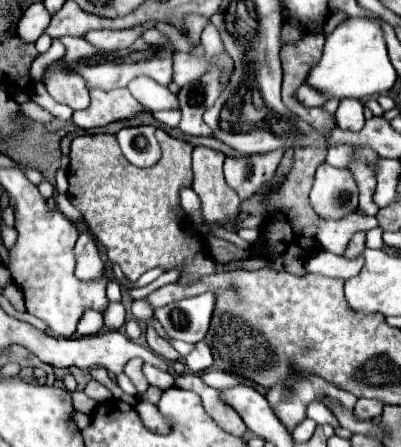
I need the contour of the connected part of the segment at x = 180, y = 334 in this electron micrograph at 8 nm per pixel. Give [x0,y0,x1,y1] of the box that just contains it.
[155,292,215,344]

